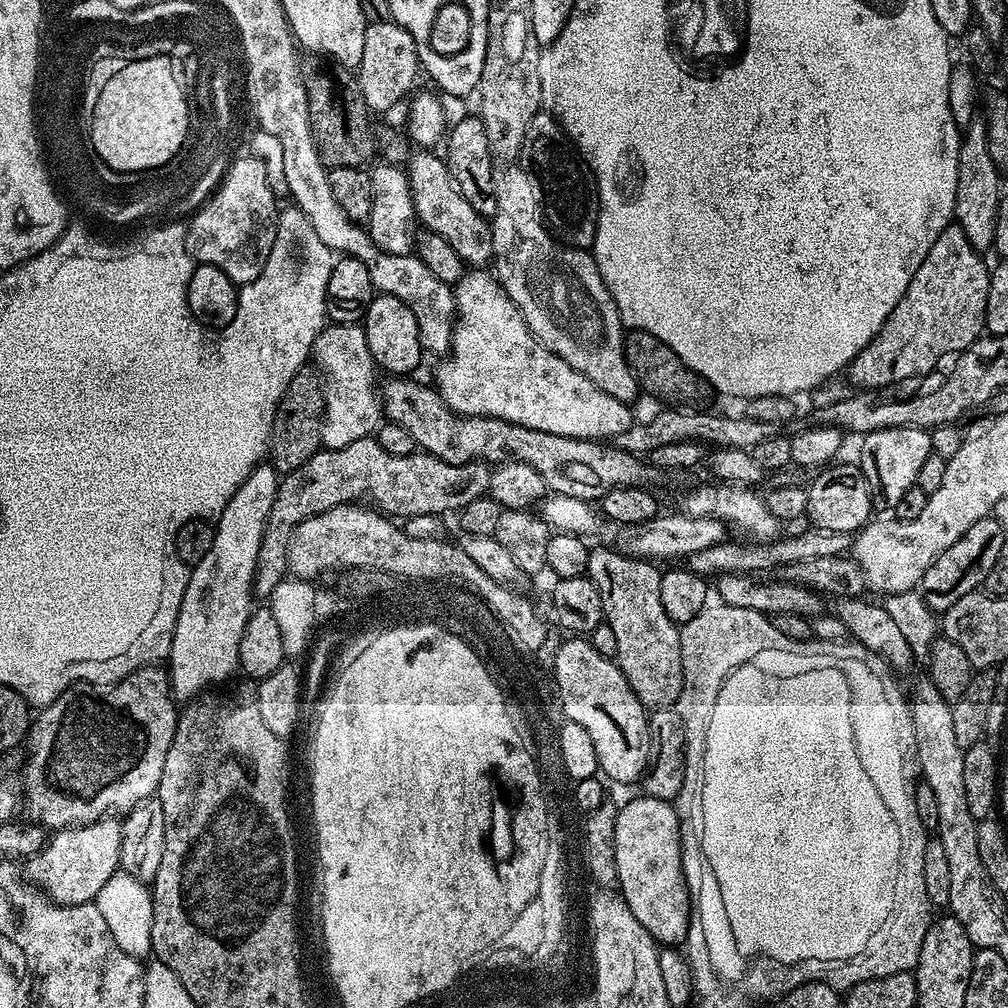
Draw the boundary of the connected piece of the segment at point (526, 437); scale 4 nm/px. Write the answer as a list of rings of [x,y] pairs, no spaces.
[[[392,376],[379,385],[382,412],[391,423],[406,426],[410,438],[414,438],[417,449],[429,456],[436,456],[452,464],[466,464],[472,461],[485,461],[495,466],[505,460],[521,460],[534,466],[555,495],[569,496],[589,502],[599,501],[610,490],[627,484],[639,485],[647,478],[648,472],[639,455],[618,450],[611,442],[599,440],[579,440],[562,434],[550,434],[546,430],[534,430],[521,424],[511,424],[509,420],[497,420],[494,416],[462,416],[452,411],[431,383],[423,384],[408,376]]]

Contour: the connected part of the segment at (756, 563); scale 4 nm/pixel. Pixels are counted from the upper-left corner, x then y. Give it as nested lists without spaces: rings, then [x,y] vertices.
[[[808,526],[805,532],[800,532],[797,536],[788,536],[785,540],[777,538],[771,542],[756,542],[751,545],[753,548],[743,548],[732,540],[724,540],[721,544],[720,541],[713,542],[710,546],[691,552],[686,558],[686,564],[693,572],[705,578],[712,578],[726,572],[756,574],[759,573],[759,568],[768,568],[771,564],[791,566],[806,558],[839,556],[851,549],[852,542],[853,537],[847,532],[831,532],[825,528]]]

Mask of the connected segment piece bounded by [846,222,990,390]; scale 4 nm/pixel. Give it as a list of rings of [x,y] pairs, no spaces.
[[[955,222],[947,224],[927,248],[924,261],[922,256],[915,265],[910,286],[898,306],[892,308],[879,334],[846,369],[846,376],[856,383],[857,389],[885,389],[904,382],[900,380],[923,377],[933,371],[932,367],[947,352],[963,352],[985,331],[984,311],[988,301],[990,268],[984,265],[980,257],[983,255],[968,243],[966,234]]]

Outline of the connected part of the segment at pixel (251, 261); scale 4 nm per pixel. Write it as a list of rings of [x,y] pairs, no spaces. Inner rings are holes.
[[[240,154],[228,165],[207,203],[187,221],[184,245],[193,261],[218,266],[238,286],[252,284],[262,274],[276,241],[276,204],[278,198],[266,182],[266,166],[254,155]]]

